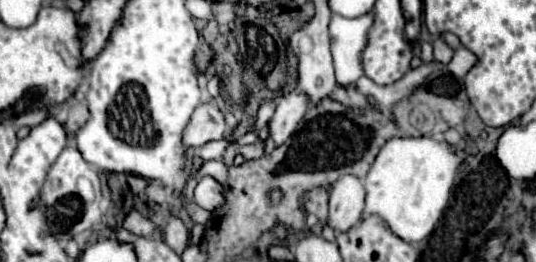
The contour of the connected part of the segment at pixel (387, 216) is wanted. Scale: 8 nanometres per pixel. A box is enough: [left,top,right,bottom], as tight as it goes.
[361,137,463,243]

